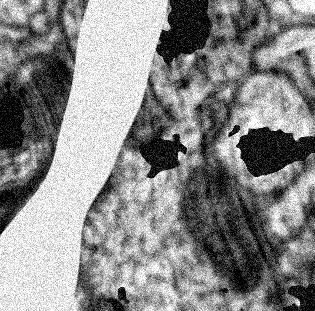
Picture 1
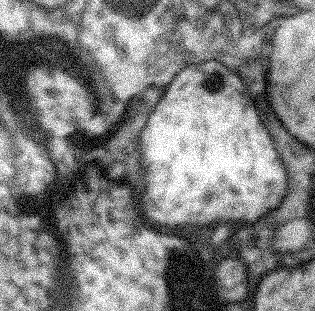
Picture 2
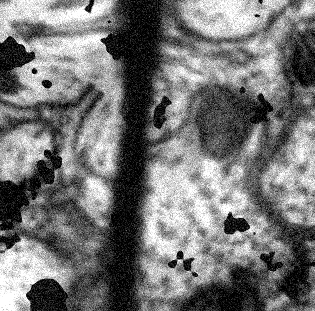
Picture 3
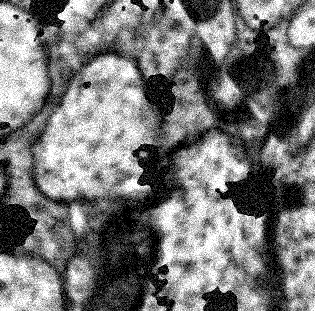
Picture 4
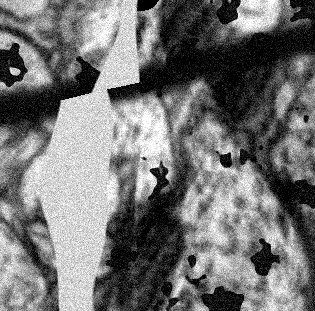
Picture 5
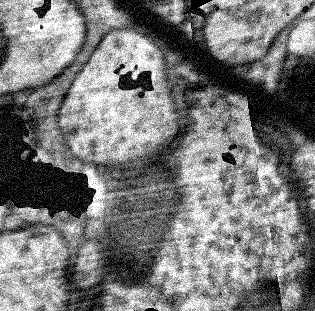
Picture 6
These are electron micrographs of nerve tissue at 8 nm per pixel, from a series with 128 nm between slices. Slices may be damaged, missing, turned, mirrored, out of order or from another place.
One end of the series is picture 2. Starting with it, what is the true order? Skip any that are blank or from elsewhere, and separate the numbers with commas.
2, 4, 5, 6, 3, 1

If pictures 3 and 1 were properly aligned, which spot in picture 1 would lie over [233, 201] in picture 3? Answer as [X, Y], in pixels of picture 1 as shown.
[126, 190]

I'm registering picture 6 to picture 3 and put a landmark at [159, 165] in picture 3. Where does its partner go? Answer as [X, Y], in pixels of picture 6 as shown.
[197, 103]

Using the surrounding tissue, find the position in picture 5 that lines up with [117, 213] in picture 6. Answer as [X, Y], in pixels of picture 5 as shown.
[125, 210]

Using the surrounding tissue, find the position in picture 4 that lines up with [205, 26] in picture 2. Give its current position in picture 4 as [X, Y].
[87, 2]

